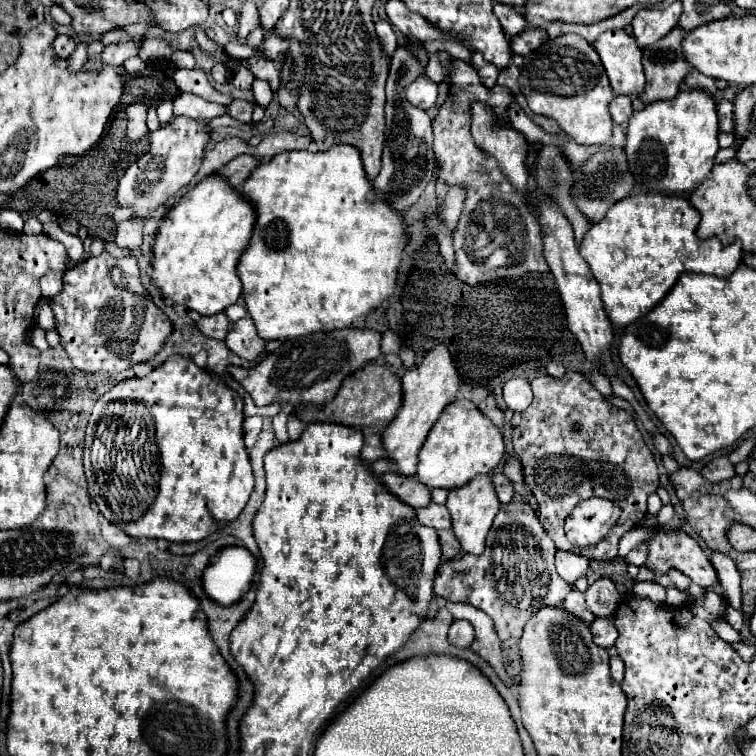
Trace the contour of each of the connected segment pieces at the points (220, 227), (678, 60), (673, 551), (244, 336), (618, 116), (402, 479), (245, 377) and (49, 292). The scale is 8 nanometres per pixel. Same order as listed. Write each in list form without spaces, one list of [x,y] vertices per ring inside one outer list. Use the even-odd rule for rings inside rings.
[[[219,174],[203,178],[159,222],[151,260],[151,282],[163,298],[201,316],[223,312],[241,296],[237,262],[249,244],[253,226],[255,210],[247,198]]]
[[[673,28],[663,40],[651,44],[651,48],[643,48],[643,68],[645,68],[645,92],[637,98],[643,104],[657,100],[671,100],[679,92],[679,86],[691,66],[683,60],[681,40],[685,30]]]
[[[657,526],[657,536],[655,538],[647,538],[647,560],[645,566],[649,570],[655,570],[655,580],[663,574],[669,572],[669,568],[675,568],[679,572],[683,572],[691,582],[703,586],[703,588],[711,588],[717,584],[717,574],[715,568],[711,566],[709,558],[705,556],[705,552],[699,548],[697,540],[693,540],[689,534],[685,534],[683,530],[671,530],[669,526]]]
[[[249,316],[231,324],[225,344],[231,352],[235,352],[239,358],[245,360],[255,360],[265,350],[265,340],[257,336],[255,324]]]
[[[615,96],[615,98],[611,100],[609,112],[611,112],[611,116],[613,116],[613,120],[615,120],[617,124],[625,126],[625,124],[627,124],[627,120],[629,120],[629,116],[633,114],[631,98],[627,98],[627,96]]]
[[[387,472],[379,480],[393,496],[403,500],[411,508],[423,508],[431,504],[431,492],[425,488],[425,484],[419,484],[415,476],[401,476],[395,472]]]
[[[341,328],[335,332],[319,332],[293,340],[283,340],[275,352],[269,352],[257,366],[231,366],[227,372],[247,390],[257,406],[267,404],[325,404],[333,400],[343,378],[367,362],[381,356],[381,334],[369,328]]]
[[[47,272],[41,276],[39,283],[41,290],[43,290],[43,296],[47,296],[51,300],[55,294],[61,292],[61,286],[63,286],[61,276],[63,276],[61,272]]]

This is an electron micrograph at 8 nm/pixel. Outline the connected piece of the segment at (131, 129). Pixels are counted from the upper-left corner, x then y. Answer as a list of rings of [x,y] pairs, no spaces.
[[[135,102],[131,106],[127,106],[127,138],[131,142],[135,140],[141,140],[145,134],[147,134],[147,124],[145,124],[145,118],[147,118],[147,104],[145,102]]]

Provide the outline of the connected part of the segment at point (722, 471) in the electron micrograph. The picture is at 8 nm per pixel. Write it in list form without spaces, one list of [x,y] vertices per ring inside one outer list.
[[[719,456],[719,458],[713,458],[707,466],[703,466],[701,474],[711,482],[723,482],[735,476],[735,468],[727,460],[727,456]]]

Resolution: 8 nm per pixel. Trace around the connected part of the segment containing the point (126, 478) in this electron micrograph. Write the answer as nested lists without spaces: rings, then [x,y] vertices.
[[[177,354],[169,356],[147,378],[123,380],[95,402],[93,412],[89,416],[87,430],[85,430],[85,442],[83,442],[83,466],[85,466],[87,484],[89,484],[89,496],[111,524],[119,526],[127,536],[131,536],[135,540],[153,538],[153,540],[167,540],[167,542],[175,542],[175,544],[199,542],[199,540],[207,538],[213,530],[217,530],[219,526],[235,520],[243,512],[243,508],[253,492],[253,472],[251,472],[251,464],[249,464],[249,454],[243,444],[241,424],[243,424],[243,402],[232,389],[217,382],[207,370],[195,366],[191,358],[183,358]]]

